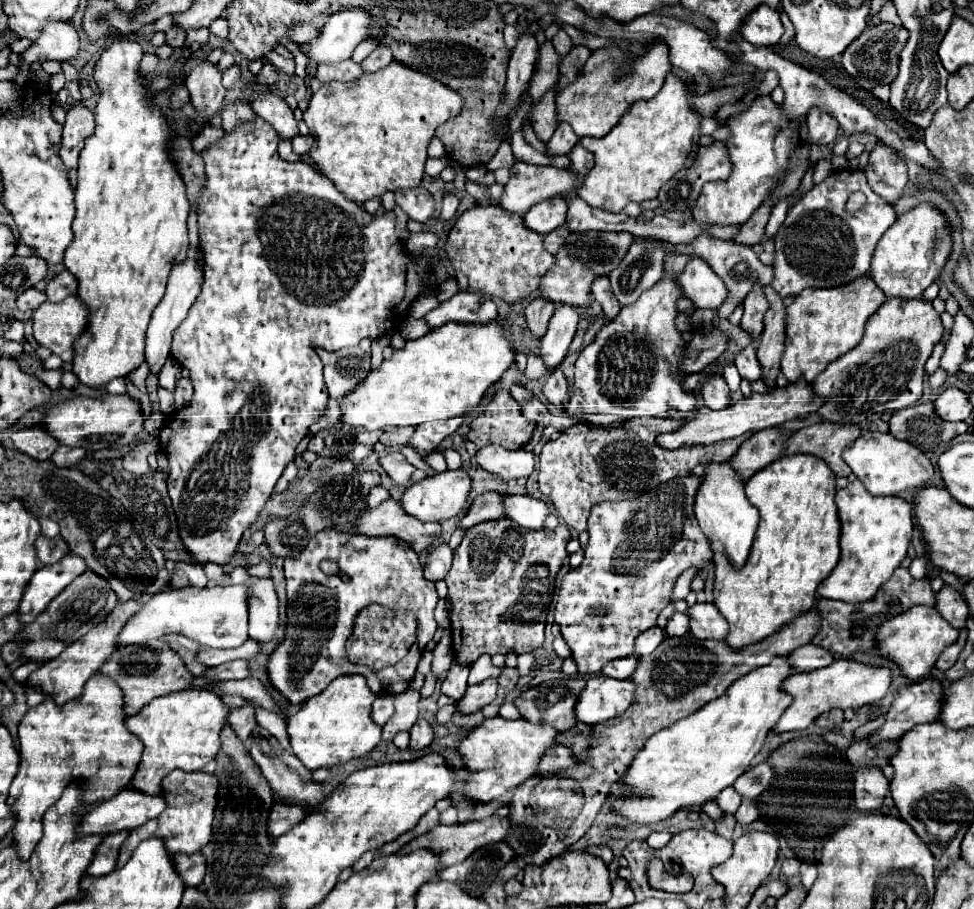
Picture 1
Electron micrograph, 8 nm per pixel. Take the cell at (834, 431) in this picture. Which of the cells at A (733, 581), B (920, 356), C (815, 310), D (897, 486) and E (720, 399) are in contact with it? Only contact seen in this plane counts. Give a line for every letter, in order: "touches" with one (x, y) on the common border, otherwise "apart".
A: touches (817, 457)
B: touches (841, 423)
C: apart
D: touches (842, 453)
E: apart

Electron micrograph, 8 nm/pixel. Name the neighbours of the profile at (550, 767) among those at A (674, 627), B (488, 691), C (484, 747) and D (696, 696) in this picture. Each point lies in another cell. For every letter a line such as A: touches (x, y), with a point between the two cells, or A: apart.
A: apart
B: apart
C: touches (542, 755)
D: touches (571, 767)

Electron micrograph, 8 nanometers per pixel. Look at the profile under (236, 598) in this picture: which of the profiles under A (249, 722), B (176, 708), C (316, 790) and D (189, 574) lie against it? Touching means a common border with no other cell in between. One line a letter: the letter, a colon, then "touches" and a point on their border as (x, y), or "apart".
A: apart
B: apart
C: apart
D: touches (189, 586)

